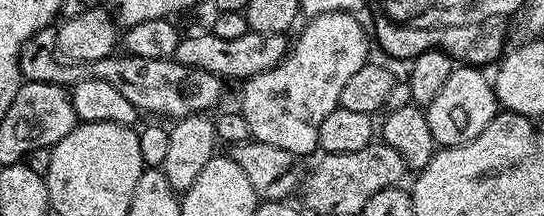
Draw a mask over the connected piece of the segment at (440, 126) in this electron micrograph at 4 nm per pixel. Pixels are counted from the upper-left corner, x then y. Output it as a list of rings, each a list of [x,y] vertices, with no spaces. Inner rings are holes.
[[[453,66],[450,78],[446,80],[446,85],[442,85],[442,90],[438,92],[438,97],[430,101],[426,108],[430,133],[434,141],[440,147],[457,147],[466,145],[490,125],[490,121],[498,113],[496,101],[496,89],[491,78],[488,79],[476,67]]]

